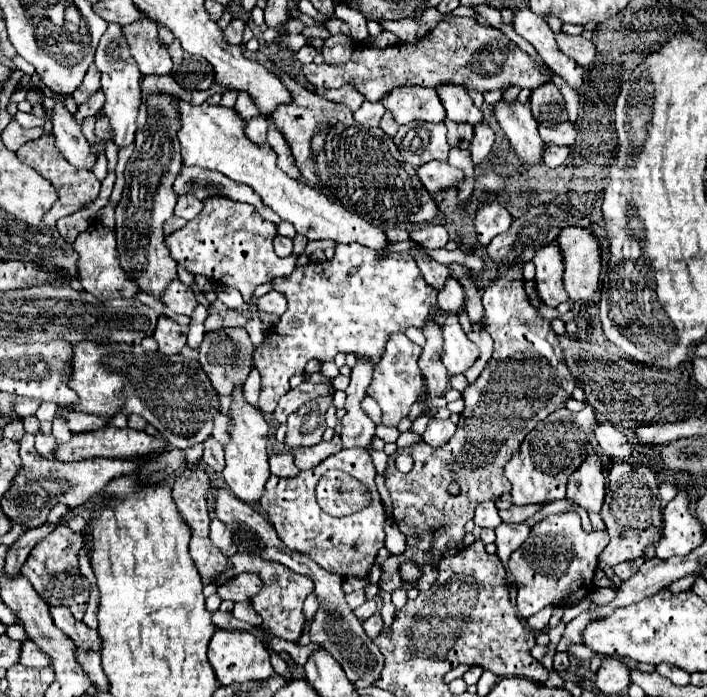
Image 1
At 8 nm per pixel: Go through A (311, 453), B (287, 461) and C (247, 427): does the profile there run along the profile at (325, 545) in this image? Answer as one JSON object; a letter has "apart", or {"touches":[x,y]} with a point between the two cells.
{"A":{"touches":[322,460]},"B":{"touches":[285,477]},"C":{"touches":[263,489]}}

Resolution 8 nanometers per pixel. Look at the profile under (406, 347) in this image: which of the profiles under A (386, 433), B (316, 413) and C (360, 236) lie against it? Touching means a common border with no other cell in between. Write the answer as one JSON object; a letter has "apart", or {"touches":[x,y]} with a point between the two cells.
{"A":{"touches":[388,426]},"B":"apart","C":"apart"}

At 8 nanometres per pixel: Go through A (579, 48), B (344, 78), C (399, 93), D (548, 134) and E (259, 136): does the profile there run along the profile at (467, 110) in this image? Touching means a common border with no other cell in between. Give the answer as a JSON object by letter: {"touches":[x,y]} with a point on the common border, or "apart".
{"A":"apart","B":{"touches":[452,83]},"C":{"touches":[440,101]},"D":"apart","E":"apart"}

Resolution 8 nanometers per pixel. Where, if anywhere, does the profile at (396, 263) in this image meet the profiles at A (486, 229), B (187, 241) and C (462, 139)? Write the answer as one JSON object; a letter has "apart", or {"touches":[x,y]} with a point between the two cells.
{"A":"apart","B":{"touches":[284,276]},"C":"apart"}

